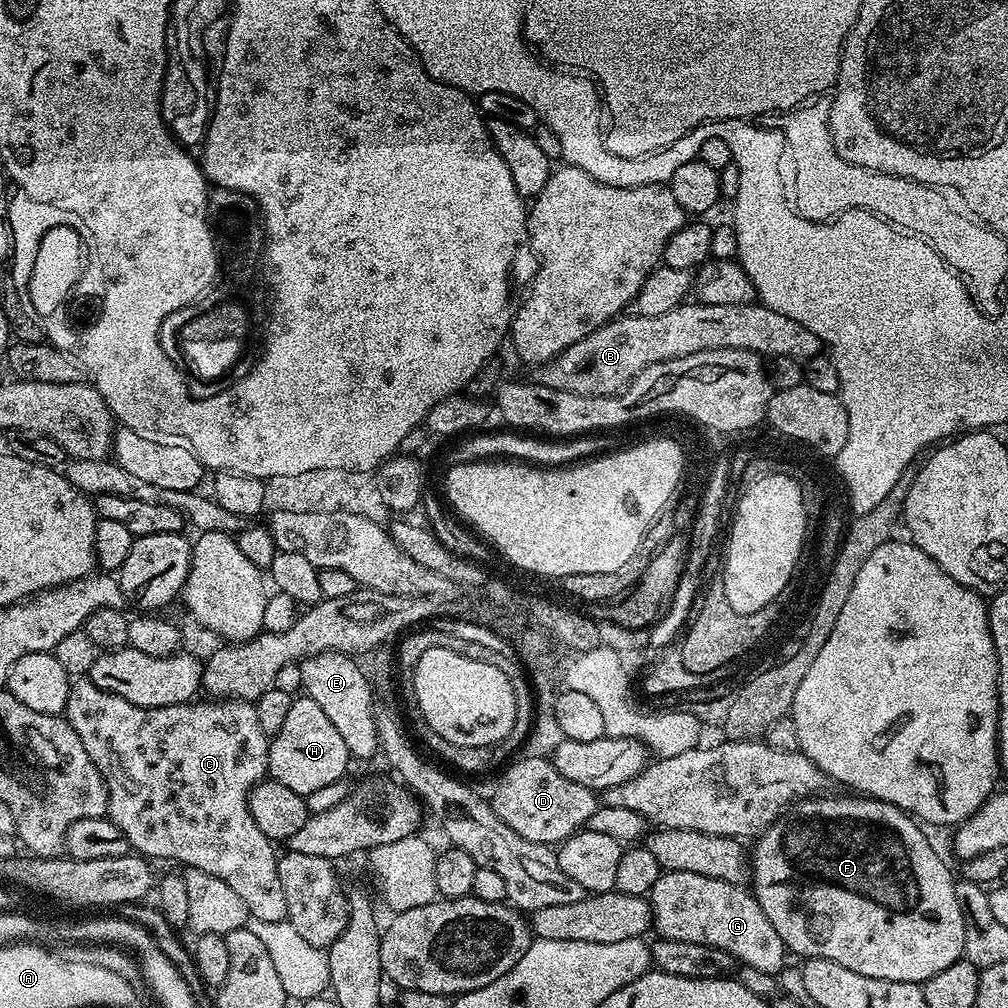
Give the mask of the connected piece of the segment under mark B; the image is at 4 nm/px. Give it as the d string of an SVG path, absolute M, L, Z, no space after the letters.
M685 302L661 316L624 314L603 324L597 332L574 342L547 364L539 365L539 383L547 388L583 396L618 396L633 378L651 364L679 360L717 350L750 350L765 358L789 356L801 362L821 355L818 334L806 330L802 322L786 318L759 302L706 304Z

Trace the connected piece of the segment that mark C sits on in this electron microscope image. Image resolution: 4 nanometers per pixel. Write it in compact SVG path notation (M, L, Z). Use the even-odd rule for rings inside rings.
M76 678L71 681L62 715L68 721L68 725L78 734L85 754L100 771L100 777L104 780L104 788L108 792L106 819L121 832L139 855L151 858L153 861L177 860L178 863L184 864L185 869L192 868L205 871L206 874L216 875L242 898L248 916L261 919L262 922L282 922L288 919L288 911L286 910L286 894L282 891L282 881L278 879L277 845L268 840L266 834L262 834L262 830L258 830L258 822L254 822L248 809L248 801L256 785L265 779L268 770L270 738L262 730L262 725L258 723L255 703L227 698L208 702L212 704L200 703L189 702L172 706L158 706L157 708L143 708L142 706L134 706L134 702L126 702L126 698L118 698L114 694L103 692L101 688L94 686L94 682L90 679Z

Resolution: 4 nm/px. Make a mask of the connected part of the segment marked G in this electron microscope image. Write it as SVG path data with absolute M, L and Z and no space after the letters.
M664 872L654 882L650 893L652 905L652 919L655 931L665 940L681 940L682 942L694 942L714 946L718 950L728 952L737 962L745 968L762 970L762 974L770 974L779 977L784 963L790 959L788 947L778 938L778 930L770 926L770 918L762 914L762 906L758 906L756 897L747 887L738 884L727 884L724 880L706 878L702 874L690 874L689 872Z

